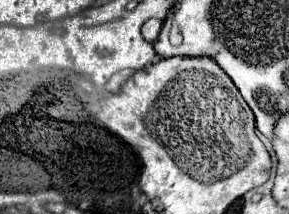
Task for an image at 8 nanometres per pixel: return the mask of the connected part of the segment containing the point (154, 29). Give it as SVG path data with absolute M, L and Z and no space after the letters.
M150 18L150 20L146 20L144 26L142 26L142 36L144 36L148 42L154 42L154 40L158 38L158 34L160 34L160 28L162 28L162 20Z

